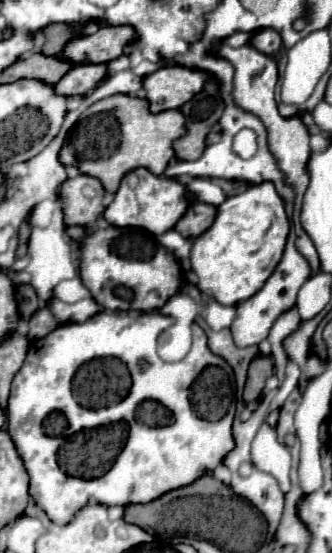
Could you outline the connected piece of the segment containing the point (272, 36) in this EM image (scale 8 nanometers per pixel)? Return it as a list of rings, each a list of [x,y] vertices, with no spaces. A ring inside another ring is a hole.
[[[264,28],[264,30],[258,30],[252,34],[250,42],[248,42],[252,48],[256,48],[258,52],[262,54],[276,54],[282,50],[282,38],[276,30],[272,28]]]

